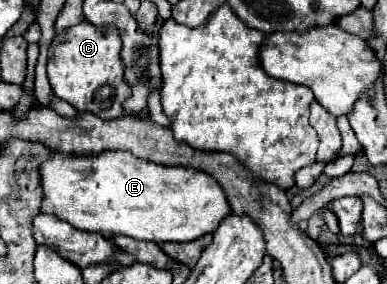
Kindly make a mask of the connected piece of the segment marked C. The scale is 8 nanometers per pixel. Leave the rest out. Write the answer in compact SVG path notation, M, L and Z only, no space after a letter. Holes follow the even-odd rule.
M82 21L64 33L58 33L48 49L48 79L54 95L78 111L88 111L98 117L116 119L126 115L122 103L130 97L130 89L122 77L124 67L120 59L120 47L120 33L112 25L94 27L88 21ZM102 87L110 89L108 97L96 97Z

